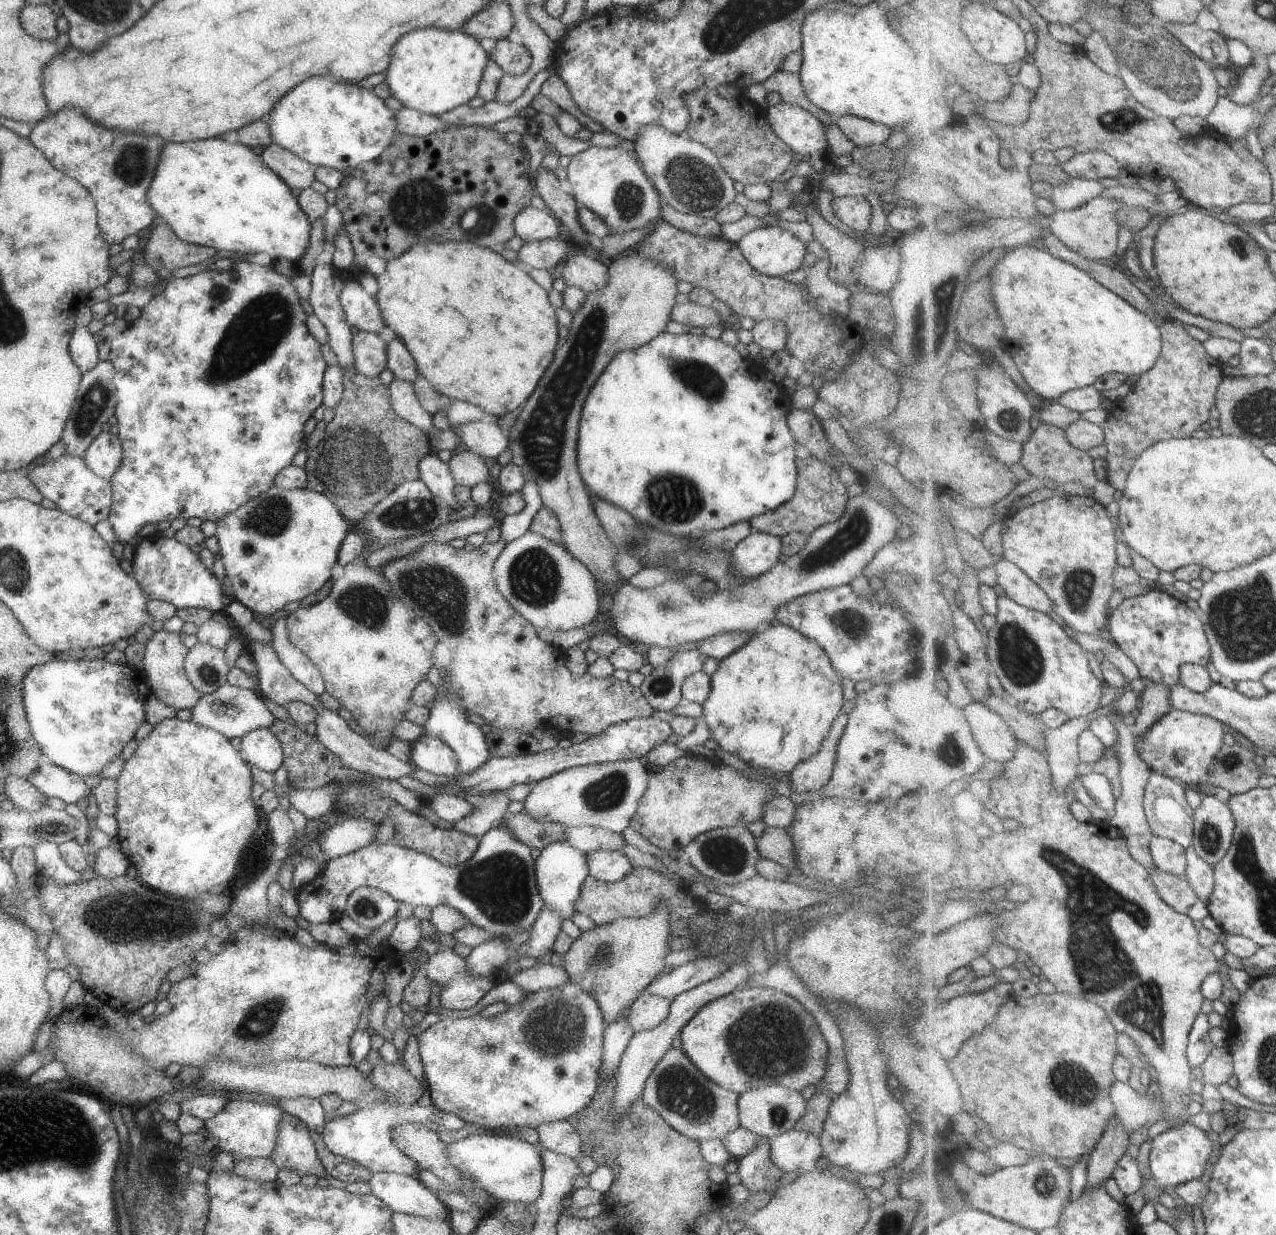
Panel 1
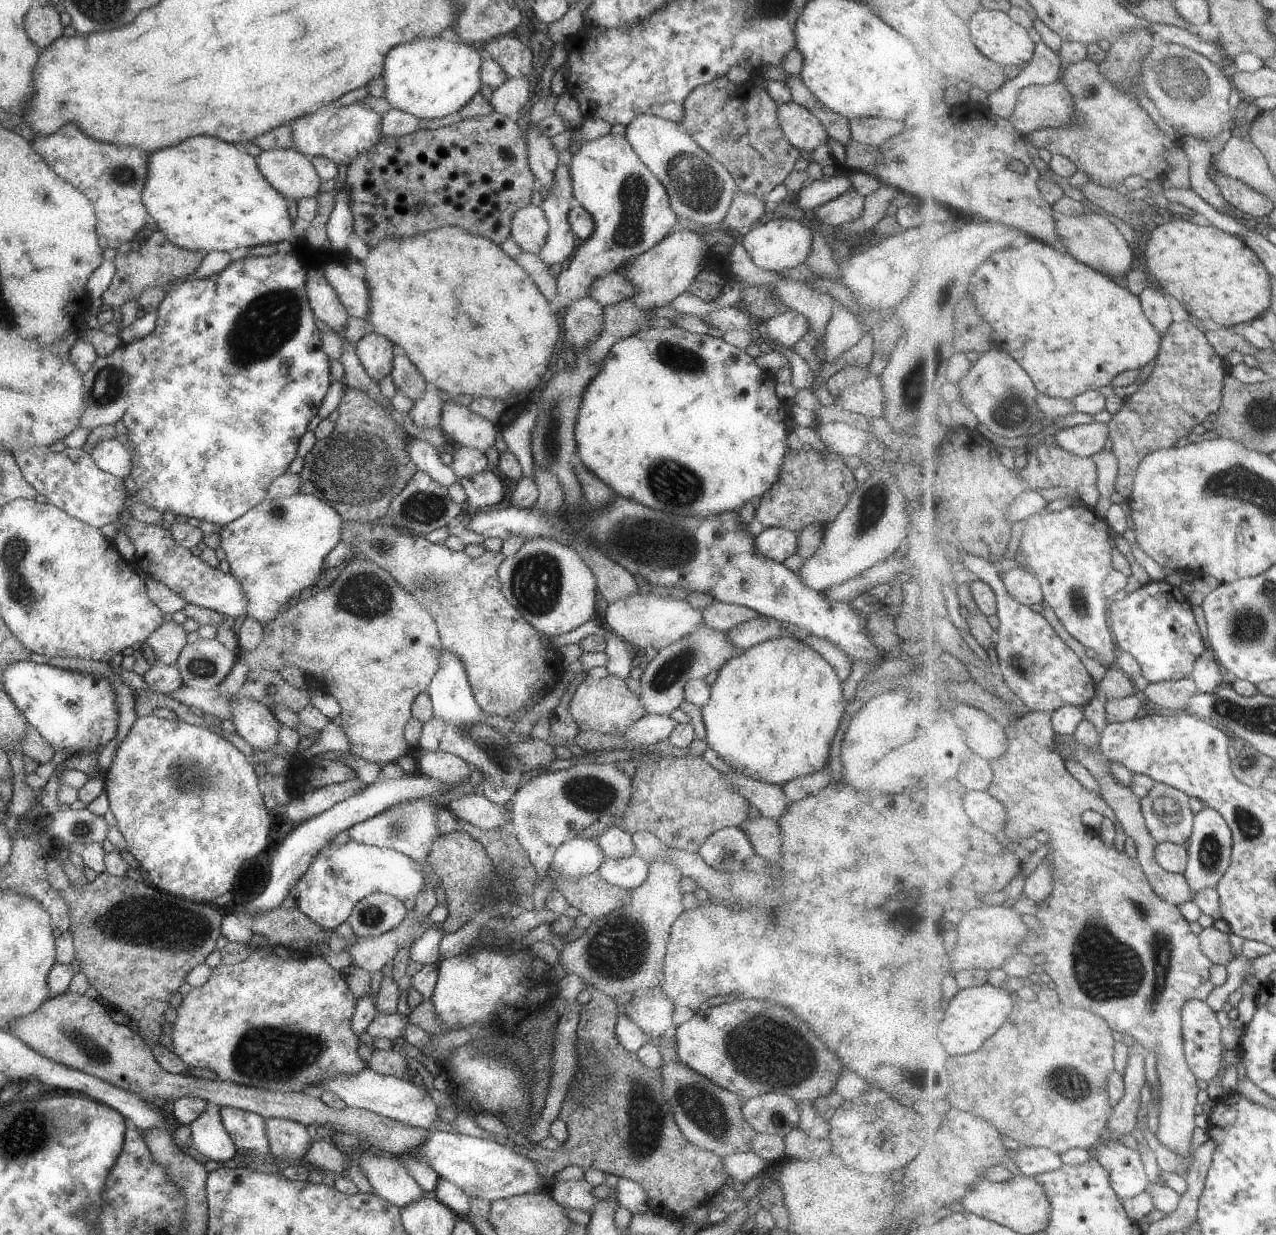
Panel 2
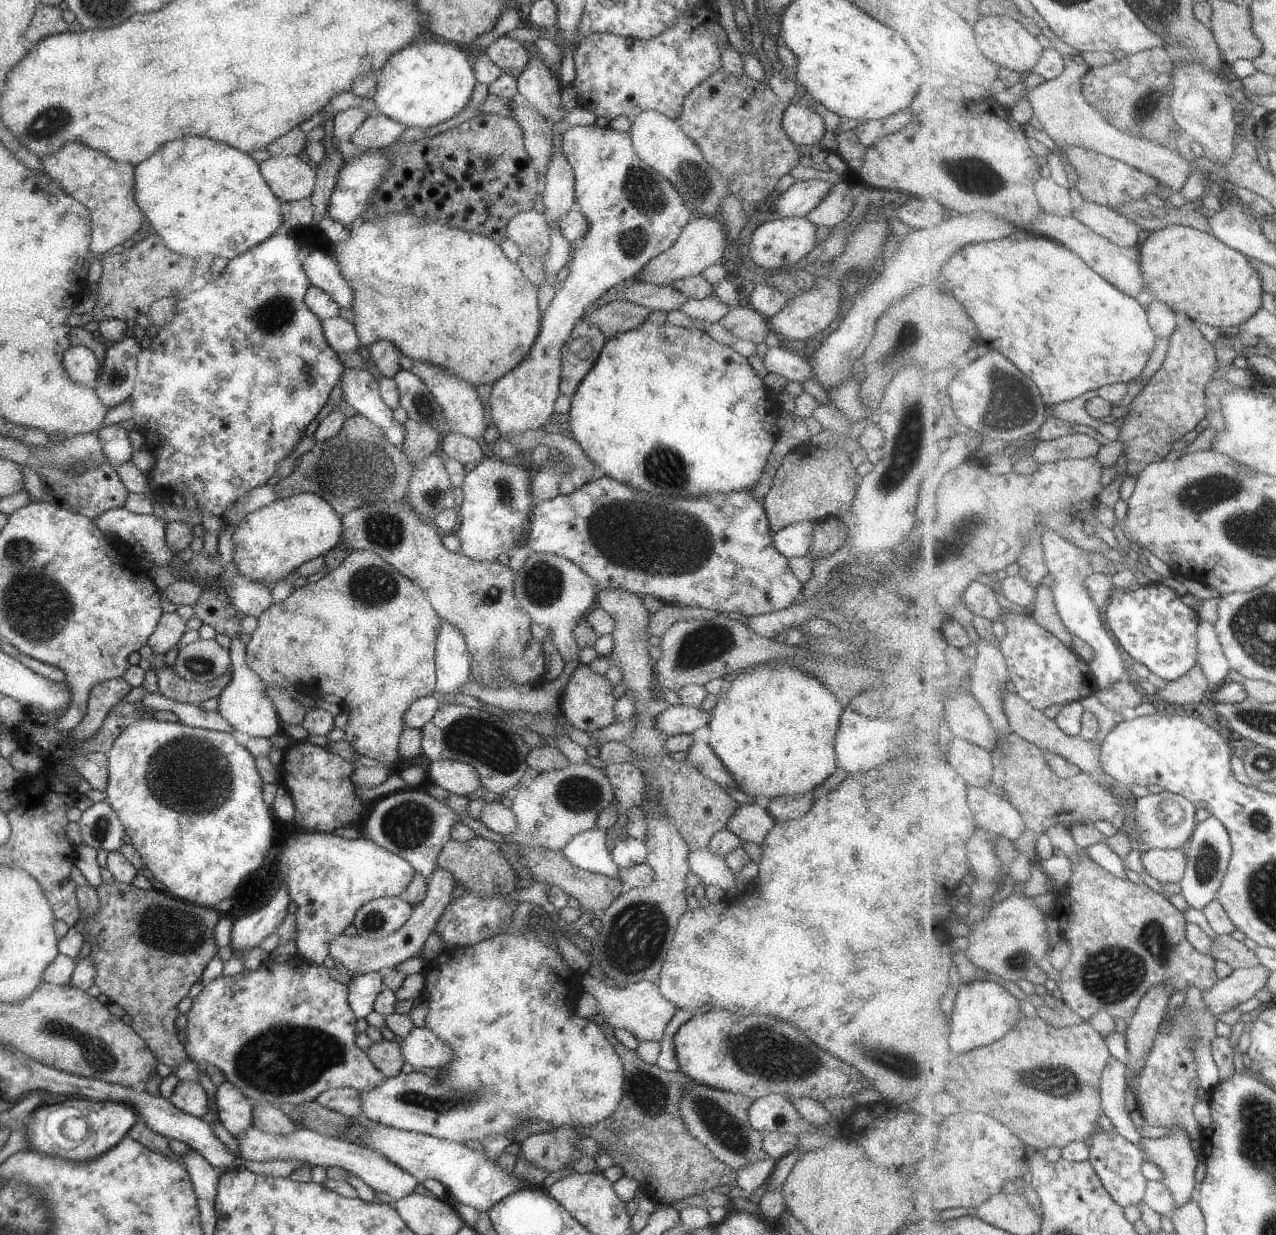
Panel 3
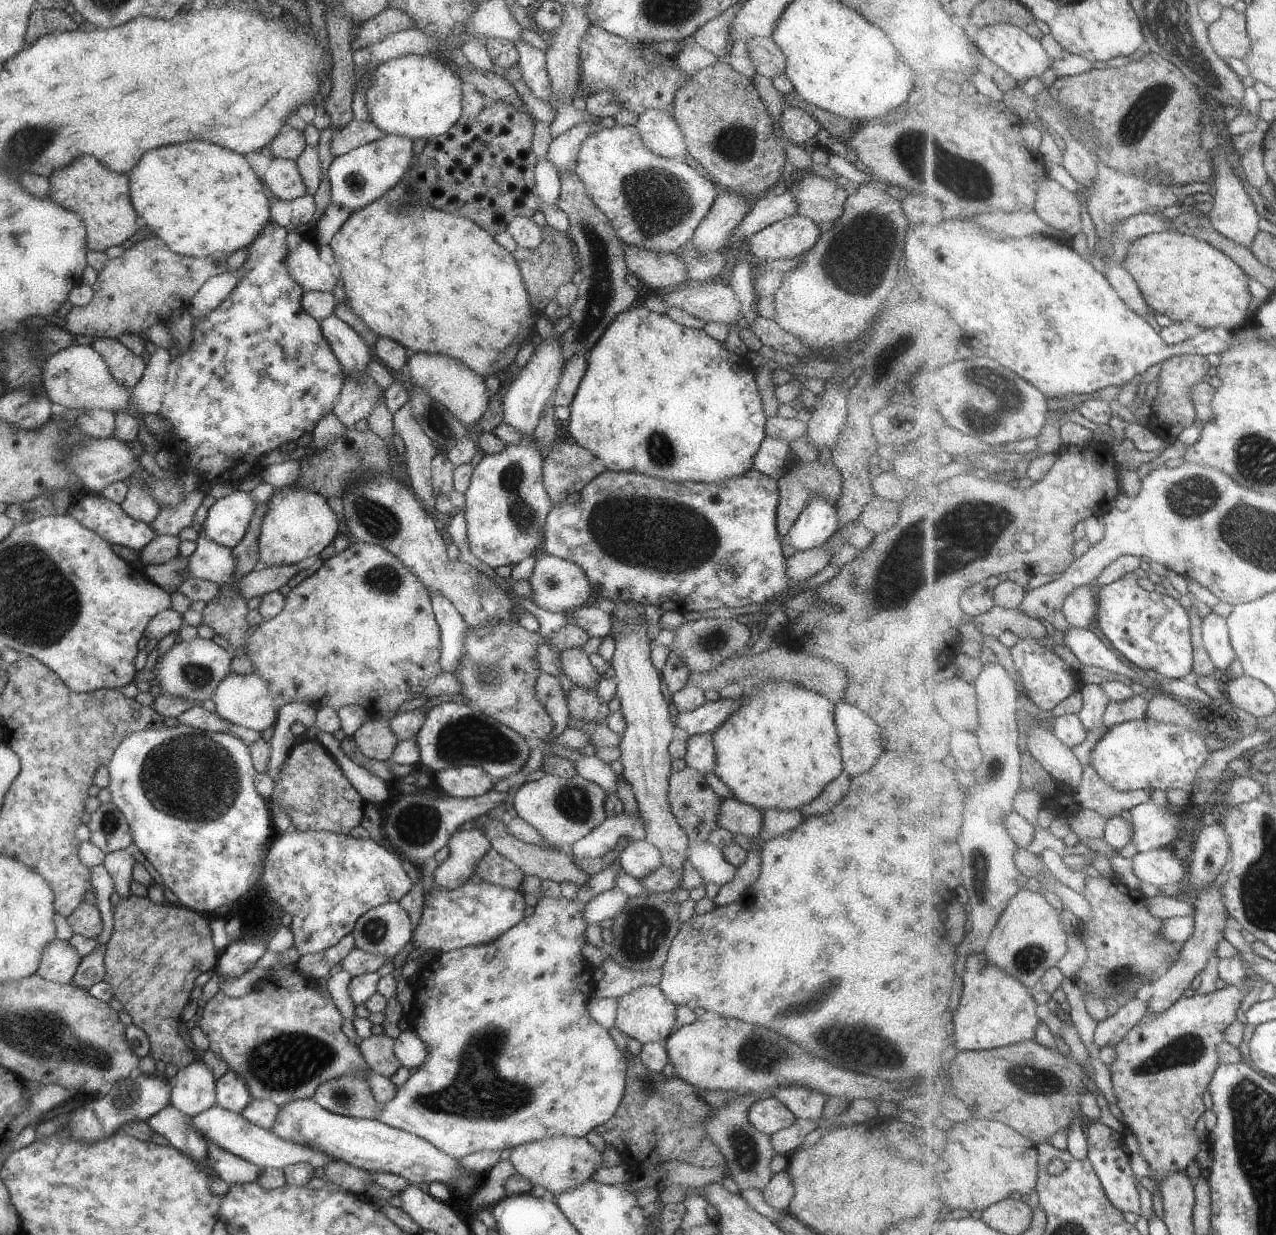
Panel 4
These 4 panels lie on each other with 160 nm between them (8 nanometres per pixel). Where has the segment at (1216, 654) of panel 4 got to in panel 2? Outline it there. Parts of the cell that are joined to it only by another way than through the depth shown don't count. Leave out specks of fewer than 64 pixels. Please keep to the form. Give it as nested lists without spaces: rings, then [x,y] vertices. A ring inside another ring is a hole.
[[[1210,644],[1204,646],[1204,651],[1195,661],[1195,670],[1191,676],[1201,693],[1216,692],[1225,684],[1224,666],[1220,663]]]

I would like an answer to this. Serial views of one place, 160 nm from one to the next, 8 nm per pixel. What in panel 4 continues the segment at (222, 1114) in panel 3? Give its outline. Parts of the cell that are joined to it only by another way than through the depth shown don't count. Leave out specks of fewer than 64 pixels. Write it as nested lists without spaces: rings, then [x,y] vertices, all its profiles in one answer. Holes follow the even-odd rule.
[[[228,1068],[215,1084],[216,1104],[219,1107],[239,1113],[252,1099],[246,1082],[233,1069]]]

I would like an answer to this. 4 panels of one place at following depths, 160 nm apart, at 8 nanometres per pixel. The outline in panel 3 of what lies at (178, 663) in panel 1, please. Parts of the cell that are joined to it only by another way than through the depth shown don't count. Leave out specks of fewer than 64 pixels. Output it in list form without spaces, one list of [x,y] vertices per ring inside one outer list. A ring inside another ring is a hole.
[[[161,613],[153,632],[147,637],[148,644],[156,654],[165,654],[174,644],[178,643],[181,634],[187,630],[185,621],[175,613]]]

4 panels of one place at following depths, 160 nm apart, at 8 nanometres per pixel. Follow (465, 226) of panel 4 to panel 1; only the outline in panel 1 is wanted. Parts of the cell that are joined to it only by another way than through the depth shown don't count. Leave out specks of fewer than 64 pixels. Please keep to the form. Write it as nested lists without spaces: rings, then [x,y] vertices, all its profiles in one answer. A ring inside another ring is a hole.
[[[445,241],[411,245],[399,256],[389,259],[383,271],[374,276],[378,289],[376,300],[384,326],[393,330],[416,364],[419,375],[443,399],[467,401],[491,417],[500,417],[521,407],[553,360],[557,321],[549,304],[548,292],[527,275],[527,269],[505,261],[494,248],[480,247],[469,241]],[[423,274],[439,286],[439,292],[421,292]]]

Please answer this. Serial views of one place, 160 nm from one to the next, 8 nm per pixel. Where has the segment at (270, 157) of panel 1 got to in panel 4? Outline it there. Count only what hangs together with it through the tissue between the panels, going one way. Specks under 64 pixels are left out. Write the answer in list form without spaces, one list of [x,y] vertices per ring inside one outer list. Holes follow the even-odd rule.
[[[273,157],[267,164],[262,182],[279,200],[290,201],[306,194],[298,166],[289,159]]]

